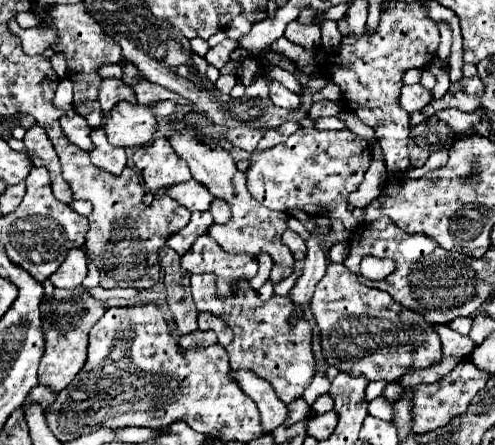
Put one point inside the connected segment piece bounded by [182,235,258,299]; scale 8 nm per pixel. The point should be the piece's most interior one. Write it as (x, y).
(206, 256)

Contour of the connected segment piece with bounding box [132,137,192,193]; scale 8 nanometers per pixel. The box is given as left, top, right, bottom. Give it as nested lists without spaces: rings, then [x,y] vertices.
[[[164,137],[152,141],[148,147],[138,147],[132,155],[132,161],[140,169],[150,193],[192,179],[188,165],[176,155]]]

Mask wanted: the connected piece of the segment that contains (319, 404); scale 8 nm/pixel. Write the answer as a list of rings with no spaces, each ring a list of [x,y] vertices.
[[[326,393],[326,395],[322,395],[322,397],[318,397],[316,399],[316,403],[312,405],[312,411],[314,413],[328,413],[328,411],[332,411],[334,409],[334,401],[332,401],[332,397]]]

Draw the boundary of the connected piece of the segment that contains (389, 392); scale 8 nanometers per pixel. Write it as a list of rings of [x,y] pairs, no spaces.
[[[390,383],[390,385],[386,385],[384,387],[384,391],[382,391],[382,397],[384,399],[388,399],[390,403],[396,403],[396,399],[400,399],[400,395],[404,393],[404,389],[398,385],[398,383]]]

